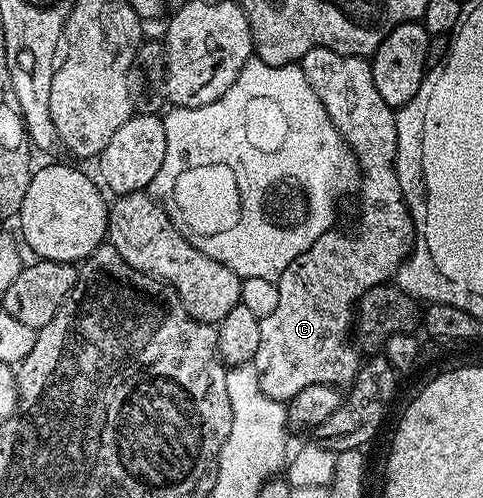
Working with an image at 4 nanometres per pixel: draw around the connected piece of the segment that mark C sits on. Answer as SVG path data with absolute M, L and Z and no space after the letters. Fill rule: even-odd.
M318 46L305 52L301 65L305 72L305 80L309 80L309 88L317 92L317 100L325 104L329 120L339 129L339 134L355 153L357 170L361 175L357 182L359 223L355 226L355 234L342 234L339 228L332 228L326 234L322 234L308 250L301 252L301 256L297 256L297 260L293 260L293 264L289 264L289 268L285 268L285 272L279 274L277 309L259 320L261 344L257 344L253 365L265 396L284 404L290 402L293 396L297 396L301 388L309 388L309 384L347 388L354 383L361 365L361 354L353 341L356 303L366 290L390 283L398 275L400 264L411 253L417 241L415 225L403 202L401 184L395 175L395 110L389 104L385 104L385 100L381 100L377 84L373 84L370 61Z

